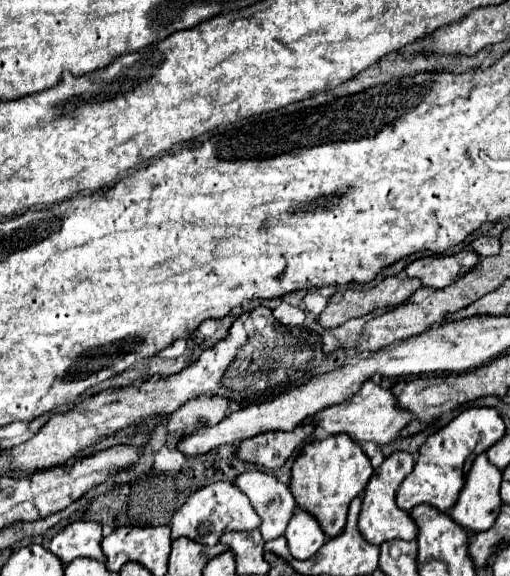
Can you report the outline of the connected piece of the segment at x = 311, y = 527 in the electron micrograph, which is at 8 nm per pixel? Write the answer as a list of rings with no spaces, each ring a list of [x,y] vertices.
[[[300,508],[290,518],[284,536],[288,540],[288,550],[296,560],[312,558],[326,542],[326,534],[322,532],[318,520]]]

